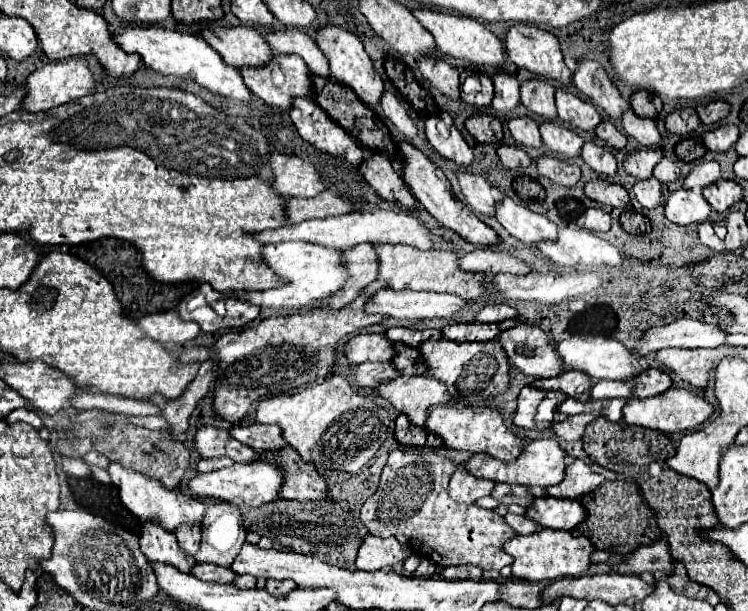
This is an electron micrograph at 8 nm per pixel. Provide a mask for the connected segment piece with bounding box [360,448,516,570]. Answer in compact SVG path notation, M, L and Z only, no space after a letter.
M394 450L382 470L380 488L370 496L360 512L362 524L372 536L390 538L404 534L412 550L438 566L470 564L482 570L500 570L514 562L502 546L516 536L496 510L478 508L476 504L460 504L448 496L448 482L456 470L456 462L438 452Z

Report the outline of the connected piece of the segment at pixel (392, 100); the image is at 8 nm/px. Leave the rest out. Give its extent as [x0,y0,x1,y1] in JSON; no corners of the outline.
[380,92,416,138]

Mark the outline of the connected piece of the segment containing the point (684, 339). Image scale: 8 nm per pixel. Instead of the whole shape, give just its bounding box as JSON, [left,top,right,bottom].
[638,320,726,358]

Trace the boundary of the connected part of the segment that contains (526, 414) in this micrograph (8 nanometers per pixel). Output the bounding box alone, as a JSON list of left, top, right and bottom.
[514,386,548,428]

